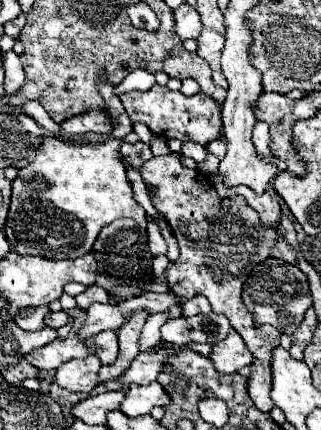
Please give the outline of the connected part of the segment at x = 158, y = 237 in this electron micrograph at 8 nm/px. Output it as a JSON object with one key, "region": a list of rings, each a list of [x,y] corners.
{"region":[[[148,218],[148,244],[150,244],[152,256],[166,254],[166,242],[164,242],[164,236],[160,232],[156,218]]]}

